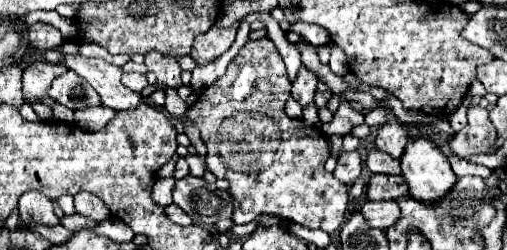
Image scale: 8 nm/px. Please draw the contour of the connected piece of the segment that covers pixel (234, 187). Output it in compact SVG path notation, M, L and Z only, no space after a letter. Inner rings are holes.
M269 38L251 40L229 62L227 72L201 92L195 106L185 112L185 118L197 124L209 152L219 156L223 168L227 168L229 190L235 198L235 224L247 224L259 214L273 214L305 228L321 228L333 234L345 220L349 186L323 168L331 154L323 132L305 120L293 120L285 114L283 106L291 96L289 90L291 82L275 44ZM237 106L257 106L257 110L237 112Z

